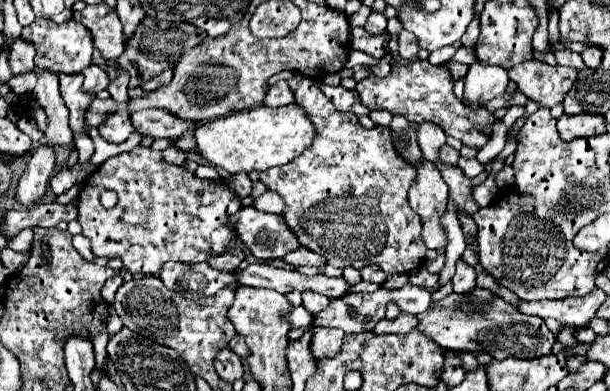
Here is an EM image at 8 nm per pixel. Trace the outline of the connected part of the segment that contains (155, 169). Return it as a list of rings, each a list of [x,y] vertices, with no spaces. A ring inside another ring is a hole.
[[[136,146],[132,152],[122,152],[108,158],[86,178],[86,184],[78,196],[78,222],[82,226],[82,234],[92,240],[94,256],[120,258],[130,274],[150,272],[156,276],[166,262],[194,264],[220,256],[236,236],[236,230],[230,228],[230,216],[236,214],[240,208],[240,198],[228,186],[216,184],[212,180],[202,180],[184,166],[168,164],[158,150]],[[104,190],[112,190],[118,194],[118,202],[114,208],[106,210],[100,204],[100,194]]]

